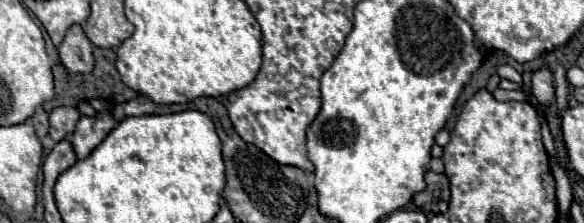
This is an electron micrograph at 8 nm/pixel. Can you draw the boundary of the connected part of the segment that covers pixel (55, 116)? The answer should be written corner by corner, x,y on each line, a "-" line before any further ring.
68,106
56,108
50,114
50,138
54,142
68,138
74,132
78,120
80,120
80,114
78,114
76,108
68,108

